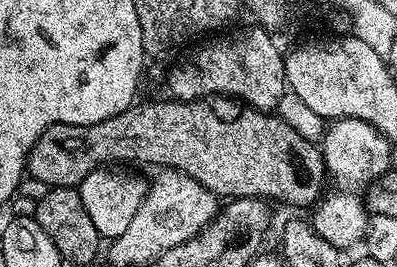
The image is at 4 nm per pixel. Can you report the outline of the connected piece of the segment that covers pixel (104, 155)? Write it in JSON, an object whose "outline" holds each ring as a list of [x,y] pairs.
{"outline":[[[217,95],[211,99],[197,99],[195,101],[181,101],[171,99],[172,101],[148,101],[145,105],[133,103],[128,106],[126,111],[114,115],[110,119],[102,119],[102,123],[93,125],[51,125],[46,131],[42,131],[40,138],[34,143],[34,147],[28,152],[28,163],[26,166],[27,176],[34,179],[42,179],[51,188],[70,188],[79,187],[83,180],[94,170],[101,166],[108,167],[113,163],[130,163],[126,161],[137,161],[140,165],[160,165],[156,167],[167,167],[178,169],[181,173],[188,173],[194,180],[202,183],[216,194],[220,199],[235,199],[237,197],[258,197],[267,199],[269,202],[285,201],[288,205],[308,205],[312,207],[319,202],[326,186],[326,170],[324,168],[324,155],[321,146],[315,141],[309,141],[290,127],[275,112],[265,111],[263,109],[253,109],[252,106],[244,104],[243,101],[235,100],[227,95]]]}

